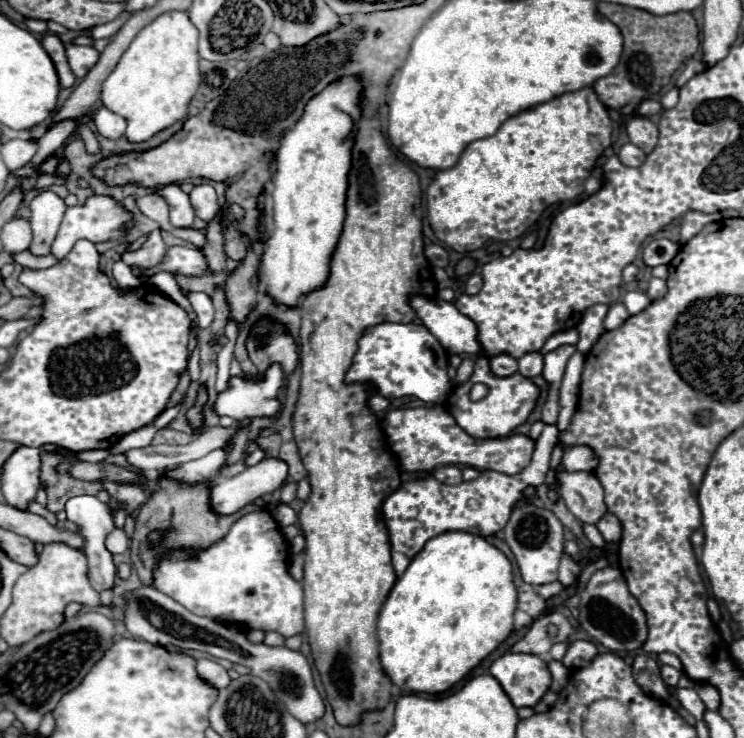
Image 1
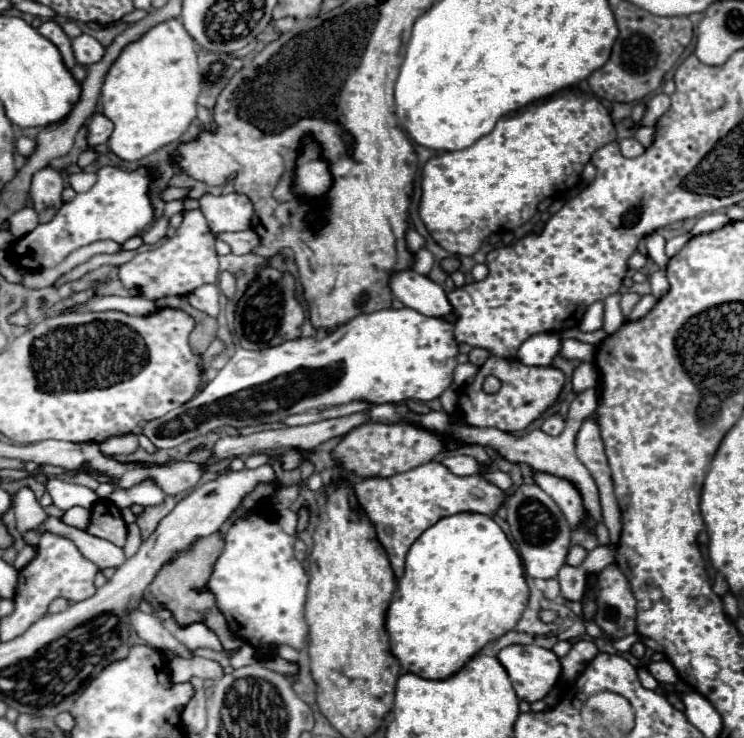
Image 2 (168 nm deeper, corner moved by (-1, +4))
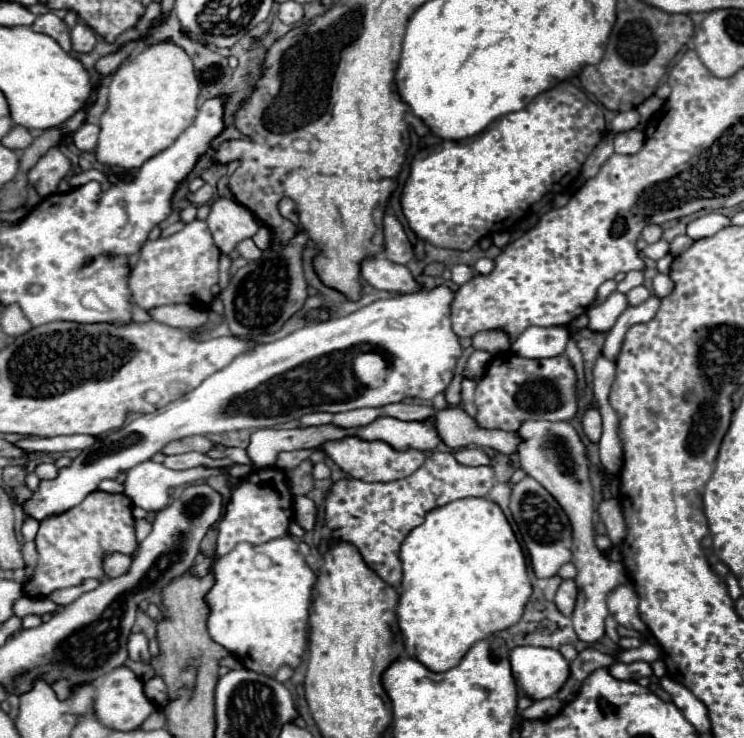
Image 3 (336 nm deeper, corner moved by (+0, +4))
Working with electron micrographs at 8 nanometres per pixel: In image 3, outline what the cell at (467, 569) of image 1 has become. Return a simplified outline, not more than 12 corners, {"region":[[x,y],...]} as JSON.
{"region":[[466,497],[404,539],[396,615],[436,673],[532,595],[500,507]]}

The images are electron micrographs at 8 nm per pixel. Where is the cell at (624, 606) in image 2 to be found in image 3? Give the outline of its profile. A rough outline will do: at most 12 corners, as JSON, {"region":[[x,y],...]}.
{"region":[[632,584],[608,595],[608,611],[618,625],[646,631],[638,617]]}

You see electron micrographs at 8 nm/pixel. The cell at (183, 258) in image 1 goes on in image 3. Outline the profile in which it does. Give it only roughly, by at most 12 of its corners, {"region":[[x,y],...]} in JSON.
{"region":[[206,221],[144,243],[128,289],[144,311],[208,309],[220,249]]}

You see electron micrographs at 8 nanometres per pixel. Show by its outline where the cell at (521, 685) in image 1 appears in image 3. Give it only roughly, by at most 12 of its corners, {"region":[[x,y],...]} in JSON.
{"region":[[514,647],[516,683],[532,701],[552,697],[568,661],[546,647]]}

